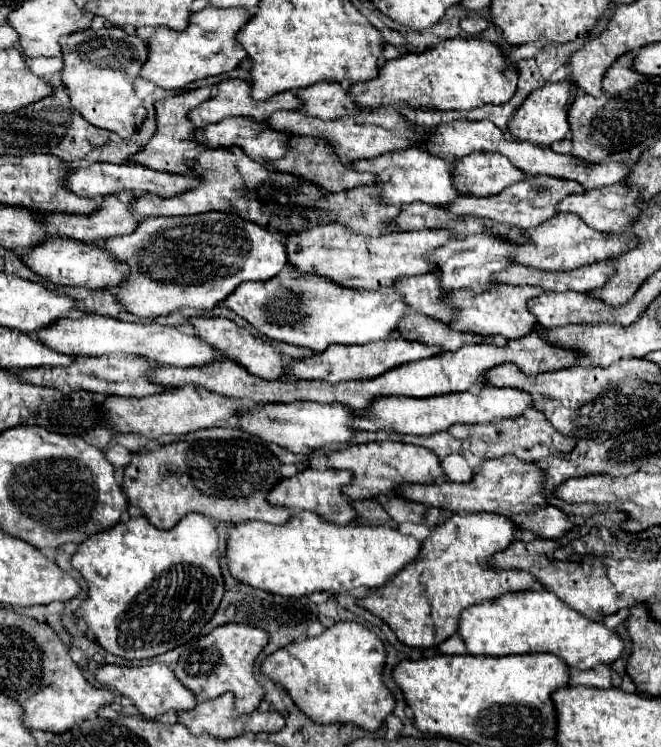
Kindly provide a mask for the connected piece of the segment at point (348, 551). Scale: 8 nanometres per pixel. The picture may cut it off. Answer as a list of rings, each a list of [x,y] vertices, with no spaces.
[[[296,511],[286,525],[246,521],[228,529],[228,567],[232,577],[252,587],[302,597],[314,591],[340,593],[352,587],[376,589],[420,555],[420,541],[380,525],[336,525],[312,511]]]

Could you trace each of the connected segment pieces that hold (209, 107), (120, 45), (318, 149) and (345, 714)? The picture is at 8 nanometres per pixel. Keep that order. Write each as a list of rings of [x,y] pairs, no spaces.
[[[226,79],[222,83],[218,83],[218,95],[204,101],[200,107],[196,107],[192,113],[190,113],[190,121],[194,121],[196,127],[206,127],[210,123],[218,123],[226,117],[238,117],[238,115],[250,115],[258,121],[266,121],[274,111],[280,111],[280,109],[300,109],[300,99],[292,93],[292,91],[284,91],[284,93],[278,93],[274,95],[272,99],[268,101],[254,101],[252,99],[252,85],[248,81],[242,81],[242,79]]]
[[[104,27],[104,29],[86,29],[86,31],[76,31],[72,35],[66,35],[60,39],[62,45],[62,57],[64,57],[64,71],[62,71],[62,81],[70,91],[70,101],[72,105],[96,127],[108,129],[118,133],[120,137],[132,137],[140,123],[146,119],[146,107],[134,93],[134,81],[140,77],[142,63],[148,59],[148,41],[140,39],[136,33],[126,31],[122,27]]]
[[[294,137],[292,143],[292,149],[288,155],[284,155],[282,159],[278,161],[268,161],[266,165],[276,169],[276,171],[286,171],[286,173],[294,173],[294,175],[300,175],[308,181],[314,181],[318,183],[320,187],[328,189],[328,191],[348,191],[352,187],[358,187],[358,185],[368,185],[368,183],[374,183],[376,181],[376,175],[370,173],[370,171],[356,171],[350,163],[344,163],[336,151],[332,149],[332,145],[328,145],[326,139],[316,139],[316,137]]]
[[[342,621],[318,637],[278,649],[262,663],[262,671],[280,681],[312,721],[352,723],[366,731],[378,731],[396,707],[394,693],[382,681],[384,663],[386,649],[378,635],[360,623]]]

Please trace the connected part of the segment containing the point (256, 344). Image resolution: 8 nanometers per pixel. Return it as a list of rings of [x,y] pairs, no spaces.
[[[196,317],[196,319],[190,319],[190,325],[196,329],[198,337],[202,337],[204,341],[208,341],[212,347],[216,347],[218,351],[222,351],[230,359],[238,361],[252,375],[264,377],[266,381],[276,381],[276,379],[286,377],[286,363],[282,359],[282,353],[276,347],[272,347],[270,343],[266,343],[264,339],[254,337],[248,329],[238,327],[234,321],[222,319],[222,317]]]

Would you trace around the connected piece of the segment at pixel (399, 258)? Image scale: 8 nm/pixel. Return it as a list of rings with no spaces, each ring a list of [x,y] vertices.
[[[340,223],[316,225],[306,233],[288,239],[288,261],[302,271],[324,275],[340,285],[368,291],[382,291],[394,287],[402,277],[414,277],[422,273],[436,273],[438,267],[428,259],[428,253],[446,245],[452,239],[448,229],[428,231],[394,231],[382,237],[366,237],[350,231]]]

